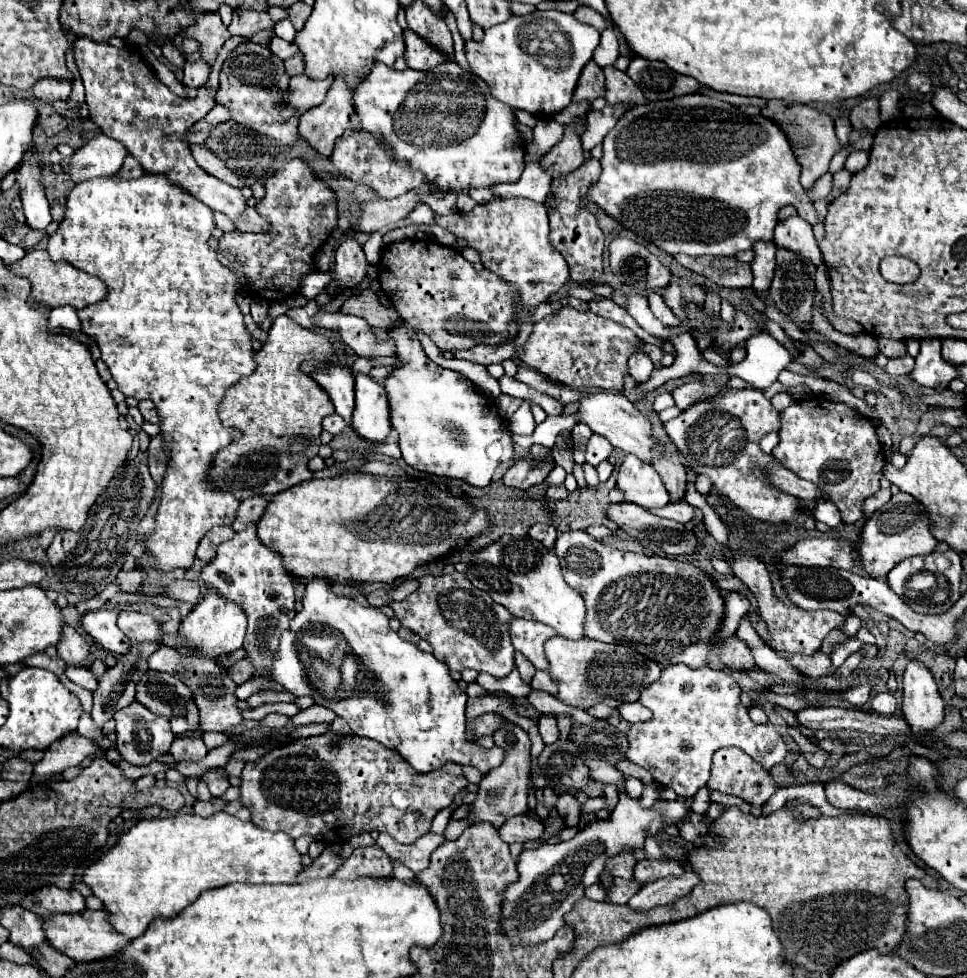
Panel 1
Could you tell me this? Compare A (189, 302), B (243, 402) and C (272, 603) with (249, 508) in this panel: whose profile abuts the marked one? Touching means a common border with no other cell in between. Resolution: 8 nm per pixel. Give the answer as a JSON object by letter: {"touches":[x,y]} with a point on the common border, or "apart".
{"A":{"touches":[237,513]},"B":{"touches":[255,495]},"C":{"touches":[246,525]}}

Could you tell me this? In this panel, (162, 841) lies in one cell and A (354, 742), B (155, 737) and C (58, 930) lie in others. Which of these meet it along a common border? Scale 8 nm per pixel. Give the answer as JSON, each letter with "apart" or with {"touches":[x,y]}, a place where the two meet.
{"A":{"touches":[270,830]},"B":"apart","C":{"touches":[115,927]}}

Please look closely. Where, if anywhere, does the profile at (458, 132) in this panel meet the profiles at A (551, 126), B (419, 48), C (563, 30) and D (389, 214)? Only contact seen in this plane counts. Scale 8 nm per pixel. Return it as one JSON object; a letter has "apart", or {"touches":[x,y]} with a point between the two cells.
{"A":{"touches":[525,152]},"B":{"touches":[427,69]},"C":{"touches":[491,91]},"D":{"touches":[430,184]}}

